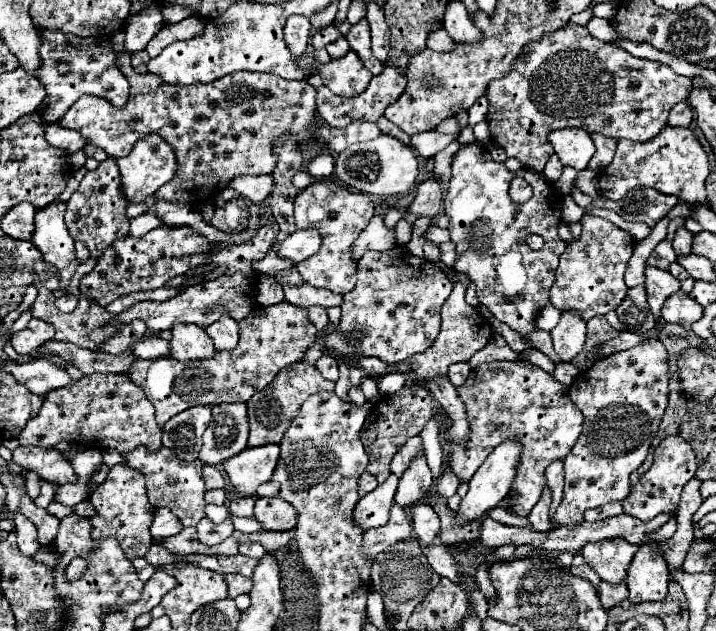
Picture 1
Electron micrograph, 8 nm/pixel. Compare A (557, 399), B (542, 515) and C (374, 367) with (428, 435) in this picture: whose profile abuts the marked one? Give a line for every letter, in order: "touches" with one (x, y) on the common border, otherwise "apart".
A: touches (444, 447)
B: apart
C: apart

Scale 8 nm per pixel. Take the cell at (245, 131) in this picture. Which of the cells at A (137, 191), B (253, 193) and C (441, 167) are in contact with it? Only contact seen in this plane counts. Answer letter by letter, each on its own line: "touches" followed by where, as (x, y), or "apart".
A: touches (170, 147)
B: touches (247, 174)
C: apart

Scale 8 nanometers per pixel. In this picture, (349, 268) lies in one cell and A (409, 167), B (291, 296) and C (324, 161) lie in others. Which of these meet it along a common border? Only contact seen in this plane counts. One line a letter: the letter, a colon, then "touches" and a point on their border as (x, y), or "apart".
A: touches (349, 188)
B: touches (324, 288)
C: touches (323, 179)

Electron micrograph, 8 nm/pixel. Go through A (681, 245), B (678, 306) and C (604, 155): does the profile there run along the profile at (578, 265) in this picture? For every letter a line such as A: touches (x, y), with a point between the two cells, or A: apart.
A: apart
B: apart
C: apart

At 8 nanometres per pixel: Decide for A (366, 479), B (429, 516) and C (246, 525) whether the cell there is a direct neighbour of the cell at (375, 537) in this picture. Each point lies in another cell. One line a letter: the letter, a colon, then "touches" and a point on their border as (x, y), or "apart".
A: apart
B: touches (411, 523)
C: apart

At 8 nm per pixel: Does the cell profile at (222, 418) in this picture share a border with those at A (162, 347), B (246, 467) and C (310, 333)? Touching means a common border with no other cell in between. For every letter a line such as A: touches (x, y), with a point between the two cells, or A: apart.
A: apart
B: touches (232, 455)
C: touches (229, 403)

